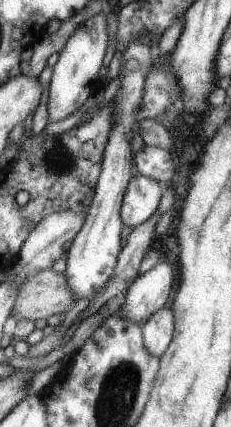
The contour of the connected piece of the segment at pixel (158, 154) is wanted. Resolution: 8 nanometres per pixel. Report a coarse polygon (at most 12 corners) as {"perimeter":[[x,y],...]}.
{"perimeter":[[143,145],[134,154],[139,174],[164,186],[178,164],[170,148]]}

